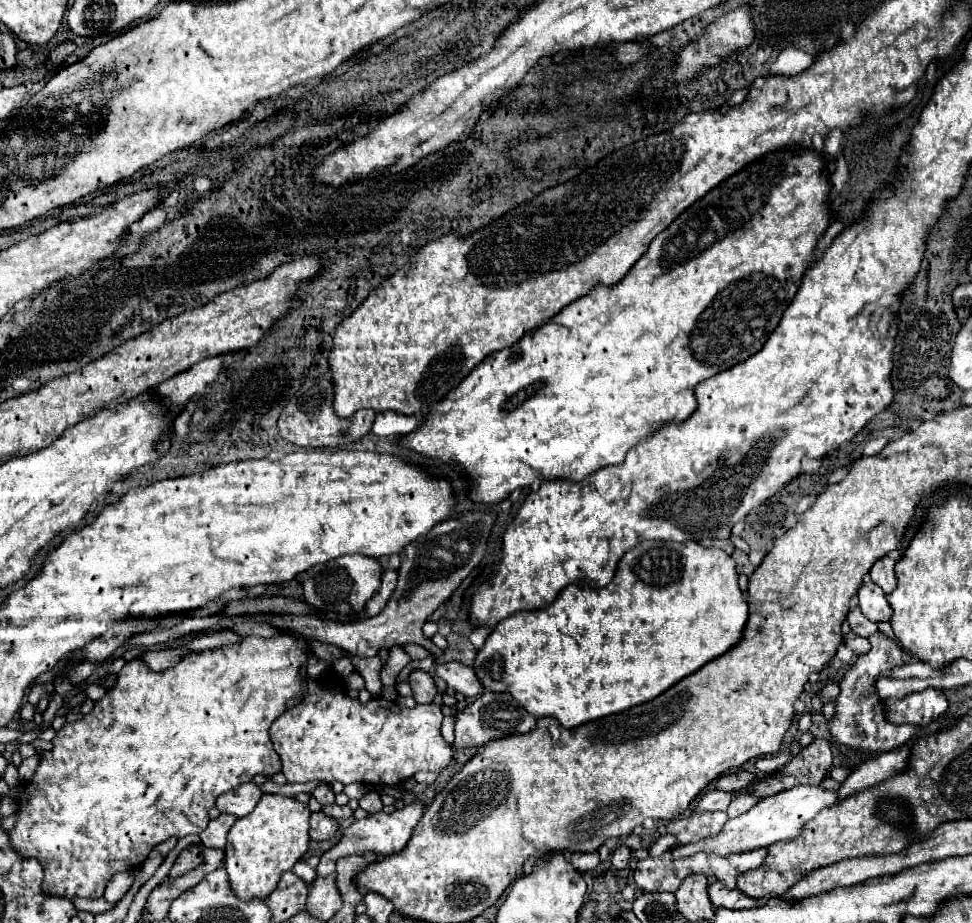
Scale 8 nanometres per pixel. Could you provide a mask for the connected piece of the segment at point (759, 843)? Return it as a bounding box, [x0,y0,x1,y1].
[670,785,836,859]

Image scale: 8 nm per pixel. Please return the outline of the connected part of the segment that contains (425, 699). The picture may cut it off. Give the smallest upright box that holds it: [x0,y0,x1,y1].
[408,669,436,703]

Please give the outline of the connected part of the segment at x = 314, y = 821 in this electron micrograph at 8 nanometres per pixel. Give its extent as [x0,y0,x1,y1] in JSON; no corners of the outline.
[310,811,338,841]

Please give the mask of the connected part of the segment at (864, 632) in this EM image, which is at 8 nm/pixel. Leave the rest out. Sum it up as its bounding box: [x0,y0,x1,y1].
[848,607,878,637]

